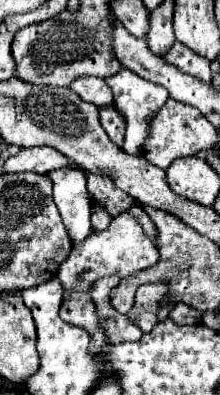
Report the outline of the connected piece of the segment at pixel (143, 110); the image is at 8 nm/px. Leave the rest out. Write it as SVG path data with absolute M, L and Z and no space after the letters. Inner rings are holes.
M130 69L118 71L118 75L112 75L110 79L106 79L108 87L112 89L114 95L114 105L122 111L124 121L126 121L126 137L124 137L124 147L128 147L128 153L140 153L140 147L146 139L146 131L148 131L148 121L152 119L154 111L158 111L166 99L168 99L168 91L156 83L150 83L142 77L138 77L136 73L130 73Z

